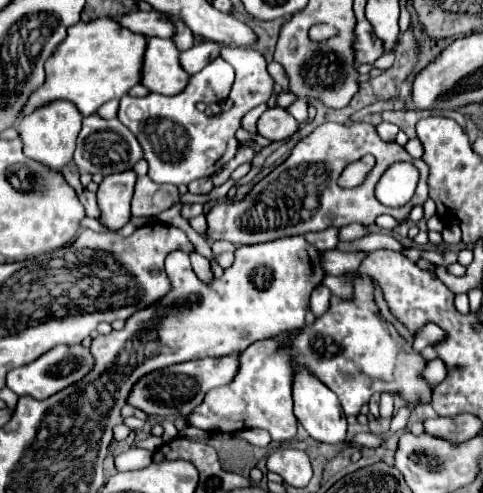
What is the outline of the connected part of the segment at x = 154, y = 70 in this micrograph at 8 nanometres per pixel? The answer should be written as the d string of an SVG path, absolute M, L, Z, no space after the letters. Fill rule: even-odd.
M148 39L140 83L160 95L176 95L186 87L188 75L180 67L178 49L170 39Z

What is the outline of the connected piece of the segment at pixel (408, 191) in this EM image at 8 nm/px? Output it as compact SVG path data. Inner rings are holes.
M410 161L392 163L376 183L376 199L388 207L400 207L410 201L416 191L420 173Z

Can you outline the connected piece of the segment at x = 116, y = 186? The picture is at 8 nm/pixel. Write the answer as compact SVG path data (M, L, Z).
M124 171L116 175L108 175L98 185L98 205L102 211L100 223L108 229L116 231L124 227L130 219L130 199L134 193L136 173Z

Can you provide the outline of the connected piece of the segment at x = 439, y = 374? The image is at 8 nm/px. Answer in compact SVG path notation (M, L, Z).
M432 359L430 363L428 363L428 367L426 367L426 371L424 371L426 375L426 379L430 379L434 385L438 383L438 381L442 381L442 379L446 379L448 377L448 371L446 371L446 367L444 367L444 361L442 359Z

